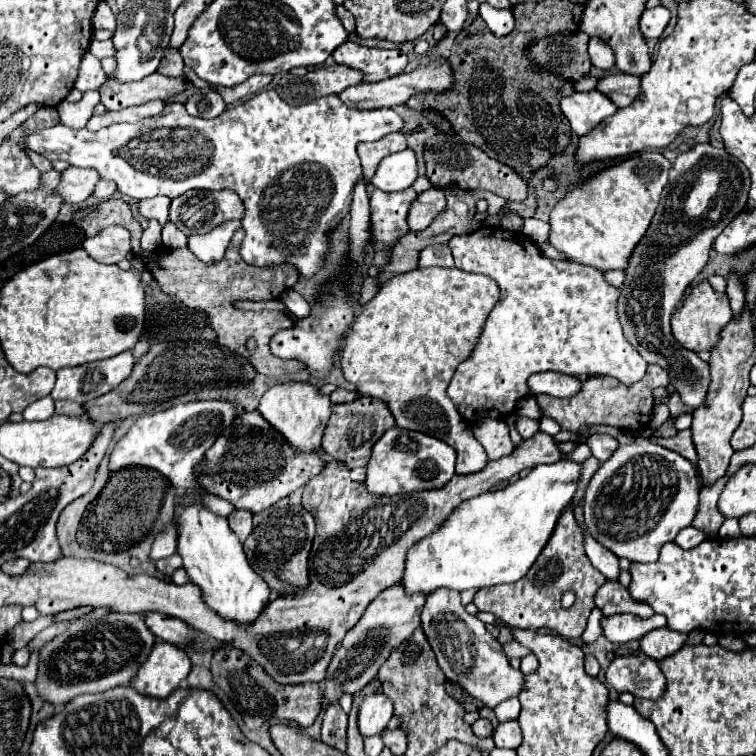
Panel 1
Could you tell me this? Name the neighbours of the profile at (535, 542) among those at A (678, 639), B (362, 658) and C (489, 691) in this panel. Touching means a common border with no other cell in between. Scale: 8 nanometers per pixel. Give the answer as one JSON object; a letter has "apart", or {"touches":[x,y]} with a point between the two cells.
{"A":"apart","B":{"touches":[411,593]},"C":{"touches":[444,587]}}

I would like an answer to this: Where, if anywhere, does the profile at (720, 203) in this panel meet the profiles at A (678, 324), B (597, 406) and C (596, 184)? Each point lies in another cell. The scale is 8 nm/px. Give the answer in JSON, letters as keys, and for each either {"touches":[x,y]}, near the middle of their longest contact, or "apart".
{"A":{"touches":[673,333]},"B":{"touches":[664,369]},"C":{"touches":[651,219]}}

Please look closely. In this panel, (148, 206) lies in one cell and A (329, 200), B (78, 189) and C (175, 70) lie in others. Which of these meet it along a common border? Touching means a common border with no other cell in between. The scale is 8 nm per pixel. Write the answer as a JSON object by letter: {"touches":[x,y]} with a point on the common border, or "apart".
{"A":{"touches":[156,196]},"B":"apart","C":"apart"}

